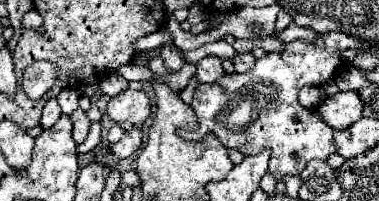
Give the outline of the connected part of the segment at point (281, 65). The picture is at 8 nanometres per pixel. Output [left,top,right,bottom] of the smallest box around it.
[179,31,363,181]

